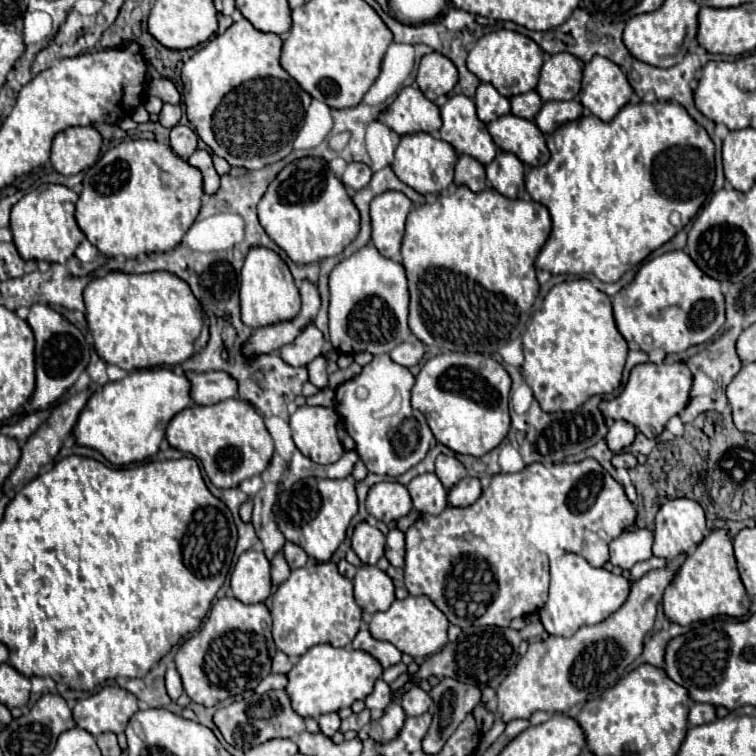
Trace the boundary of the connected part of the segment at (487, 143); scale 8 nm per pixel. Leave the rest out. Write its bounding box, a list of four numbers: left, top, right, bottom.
[440,94,496,166]

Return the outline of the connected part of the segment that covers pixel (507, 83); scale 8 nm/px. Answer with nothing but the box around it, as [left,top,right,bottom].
[468,30,544,98]

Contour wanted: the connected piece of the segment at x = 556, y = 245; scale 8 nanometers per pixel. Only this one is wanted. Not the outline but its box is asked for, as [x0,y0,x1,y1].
[526,102,714,282]

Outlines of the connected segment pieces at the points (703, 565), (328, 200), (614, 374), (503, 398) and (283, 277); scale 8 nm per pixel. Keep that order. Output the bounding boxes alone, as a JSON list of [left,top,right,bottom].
[[664,530,750,624],[258,158,360,264],[522,278,628,412],[412,354,510,458],[240,248,300,328]]

